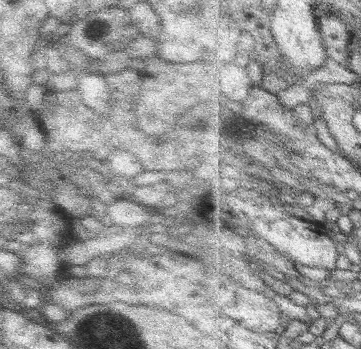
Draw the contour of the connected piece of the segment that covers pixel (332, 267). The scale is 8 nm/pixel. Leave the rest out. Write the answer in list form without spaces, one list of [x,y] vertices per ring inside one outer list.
[[[281,205],[275,213],[269,243],[287,253],[293,263],[325,268],[338,275],[337,261],[340,253],[335,239],[313,231],[309,221],[287,213]]]

